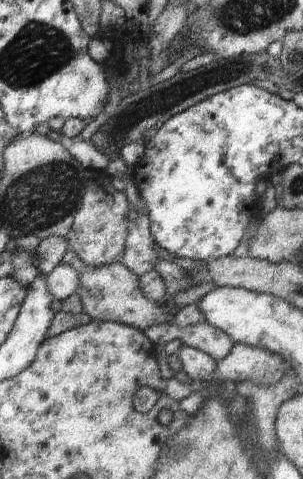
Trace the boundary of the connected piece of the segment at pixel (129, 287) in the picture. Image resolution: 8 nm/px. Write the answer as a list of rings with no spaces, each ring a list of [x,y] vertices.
[[[69,249],[61,261],[79,273],[77,293],[81,299],[83,311],[92,320],[118,322],[139,329],[141,332],[151,325],[171,321],[173,308],[169,304],[161,306],[158,302],[148,299],[140,289],[139,277],[123,263],[116,262],[93,268],[86,265],[76,255],[74,249]]]

